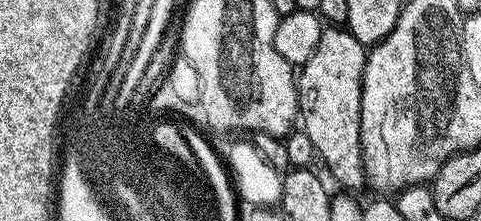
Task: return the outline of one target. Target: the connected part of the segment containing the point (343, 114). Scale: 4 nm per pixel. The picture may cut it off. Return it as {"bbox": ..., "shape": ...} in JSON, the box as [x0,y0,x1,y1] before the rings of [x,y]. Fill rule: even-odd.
{"bbox":[297,25,368,192],"shape":[[[328,25],[321,32],[321,44],[317,44],[313,56],[309,56],[309,60],[305,60],[305,64],[297,70],[301,129],[307,133],[309,140],[313,140],[318,161],[327,165],[328,172],[347,192],[359,192],[365,186],[361,148],[361,92],[368,53],[368,47],[362,46],[350,30]]]}

